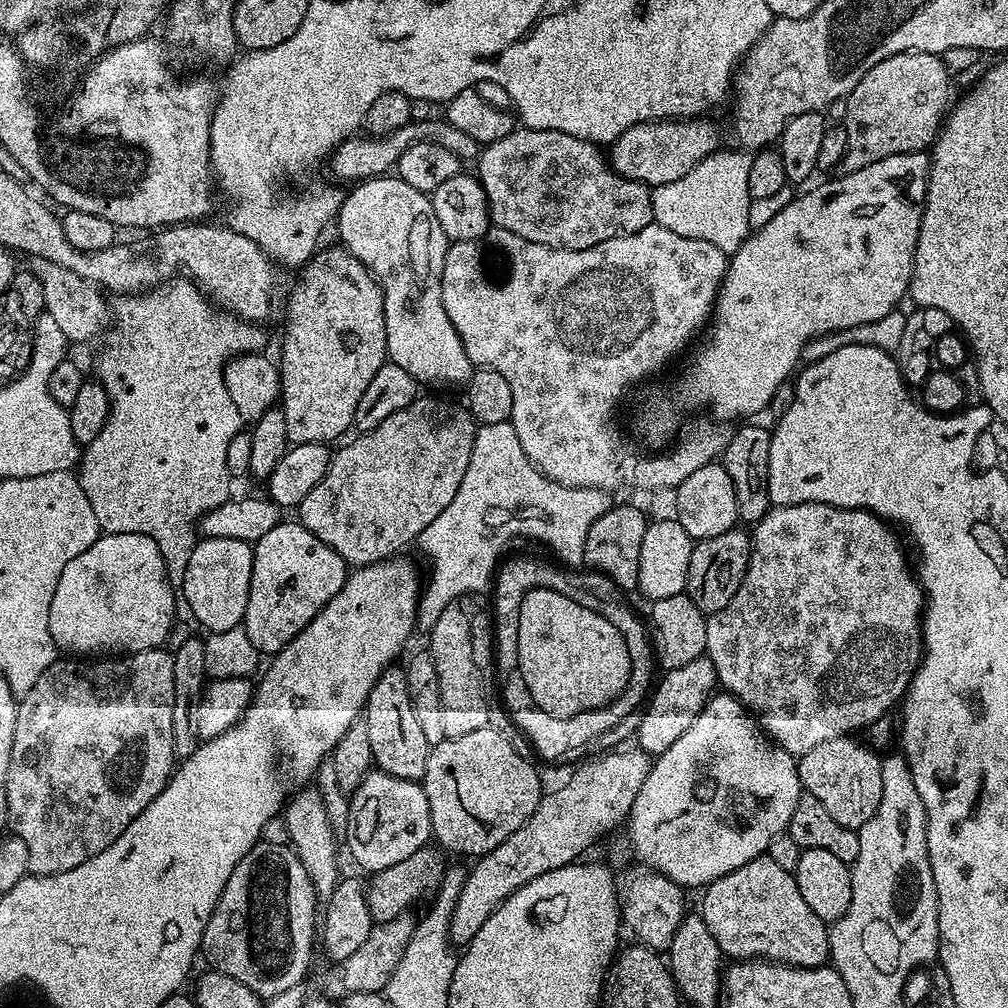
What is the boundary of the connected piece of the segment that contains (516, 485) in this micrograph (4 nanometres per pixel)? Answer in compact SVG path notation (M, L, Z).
M510 422L479 425L470 466L466 466L458 494L418 537L421 550L432 559L432 573L428 580L426 576L420 598L419 627L430 630L438 622L438 614L458 597L483 593L483 588L493 583L500 551L515 536L541 540L556 551L561 565L569 564L564 565L569 569L581 567L590 523L588 496L589 489L556 484L537 470L528 461Z

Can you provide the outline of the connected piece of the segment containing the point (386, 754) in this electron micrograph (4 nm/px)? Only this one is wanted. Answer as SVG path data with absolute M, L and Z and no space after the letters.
M389 666L374 682L374 690L370 690L367 705L362 713L363 723L370 730L370 750L372 763L379 771L403 780L423 781L426 774L426 762L430 745L426 742L426 734L414 715L408 689L408 673L403 667Z

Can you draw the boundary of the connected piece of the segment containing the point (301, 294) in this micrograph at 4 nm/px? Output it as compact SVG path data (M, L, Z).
M335 246L317 251L316 255L299 269L296 289L288 300L288 317L284 320L284 345L278 355L280 395L286 422L286 434L292 444L328 444L347 428L353 427L354 410L374 374L388 360L386 346L386 318L384 295L375 276L347 248Z

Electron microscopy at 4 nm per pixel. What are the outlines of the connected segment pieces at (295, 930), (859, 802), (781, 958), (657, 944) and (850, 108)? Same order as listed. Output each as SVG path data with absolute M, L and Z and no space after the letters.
M267 842L255 844L246 854L246 858L242 858L242 862L238 862L234 866L234 874L230 874L230 882L226 882L226 886L216 903L214 914L210 914L210 922L206 922L206 930L204 931L202 952L203 955L208 955L208 960L212 963L209 965L215 971L230 974L230 978L238 978L238 982L242 982L242 986L250 986L250 990L254 990L254 994L258 994L261 998L282 994L282 990L290 990L290 986L305 983L304 975L307 974L308 967L312 964L312 939L315 936L317 939L318 936L318 906L316 910L318 897L310 882L310 874L306 874L306 866L302 866L302 862L296 857L295 851L287 843L284 844L267 844Z
M851 735L830 738L830 742L818 742L811 750L806 750L804 756L796 761L796 773L800 779L800 787L805 793L818 802L841 826L859 830L878 810L878 802L882 802L882 760L871 752L873 749L867 743L859 744Z
M768 855L754 858L746 862L746 866L738 866L738 870L730 870L730 874L713 880L703 889L702 895L704 921L706 926L710 926L710 934L714 934L714 942L718 942L725 957L732 956L728 958L736 962L763 958L774 964L789 964L795 968L823 968L829 963L829 925L818 918L814 910L810 910L806 898L802 898L802 890L798 890L795 875L782 870L782 866L775 864Z
M639 871L622 880L622 887L618 892L623 923L626 925L627 931L629 928L636 935L635 939L645 948L667 949L668 943L674 938L678 926L684 921L686 915L685 889L660 872Z
M925 52L894 54L894 58L882 58L878 66L870 66L870 70L858 82L858 86L854 86L854 90L848 93L843 105L845 108L842 127L846 130L848 145L839 171L845 173L862 170L862 166L870 166L870 162L878 162L894 154L931 149L940 135L940 129L950 108L948 81L950 75L941 57Z

